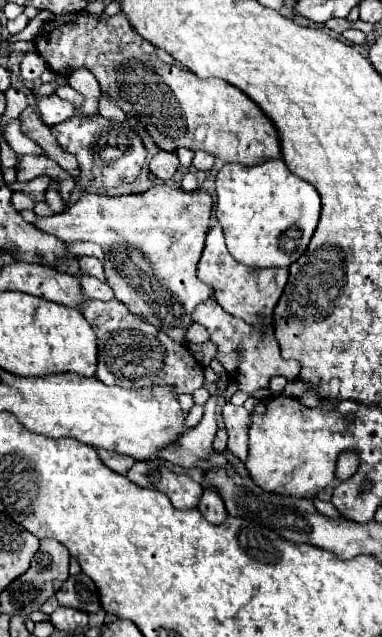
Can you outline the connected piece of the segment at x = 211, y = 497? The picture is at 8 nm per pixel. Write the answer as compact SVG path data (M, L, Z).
M205 488L203 496L201 496L201 500L199 500L197 510L199 510L199 512L205 516L205 520L211 522L211 524L223 524L225 518L227 518L227 510L225 510L225 506L223 506L221 496L219 496L215 490L211 490L211 488Z

